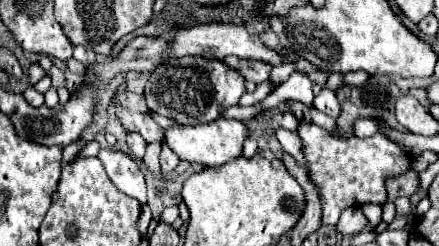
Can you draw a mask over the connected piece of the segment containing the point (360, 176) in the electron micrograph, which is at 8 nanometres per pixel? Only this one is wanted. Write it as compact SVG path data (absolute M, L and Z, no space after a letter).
M300 125L298 135L304 143L304 155L308 161L308 173L312 181L322 189L322 223L324 225L336 225L342 211L348 207L358 207L366 203L384 205L388 201L386 191L386 179L400 177L406 173L412 165L412 159L408 153L400 149L390 137L384 133L376 133L366 139L358 137L336 137L328 135L324 129L316 125Z

